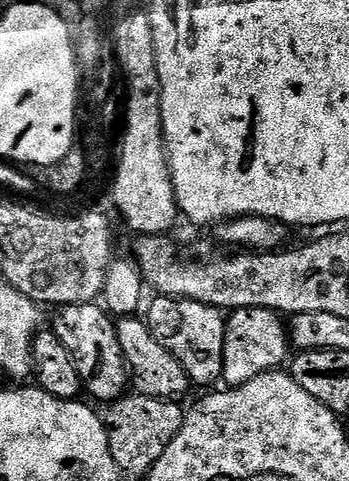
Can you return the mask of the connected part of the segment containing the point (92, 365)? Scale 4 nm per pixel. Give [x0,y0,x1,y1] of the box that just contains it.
[53,302,129,406]

